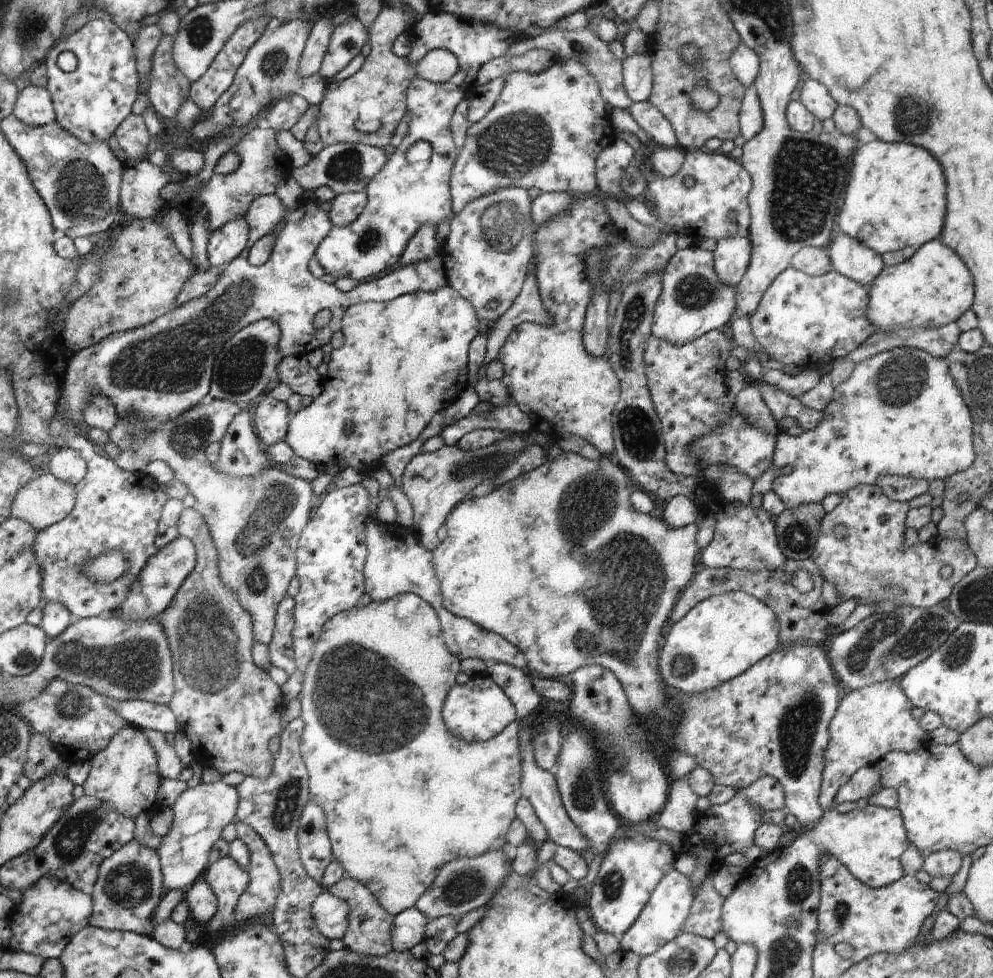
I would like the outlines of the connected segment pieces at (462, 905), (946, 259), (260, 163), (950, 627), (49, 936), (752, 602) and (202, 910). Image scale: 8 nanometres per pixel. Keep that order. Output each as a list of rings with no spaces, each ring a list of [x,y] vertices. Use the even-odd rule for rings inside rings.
[[[504,848],[488,851],[471,859],[451,860],[439,870],[436,880],[416,901],[414,908],[432,920],[446,915],[461,918],[470,911],[486,906],[491,896],[502,886],[508,874],[514,873],[511,870],[512,860],[503,850]]]
[[[935,239],[919,247],[908,260],[885,266],[867,290],[869,303],[865,315],[868,322],[876,328],[874,333],[898,329],[931,329],[956,322],[964,312],[972,309],[975,297],[973,276],[964,261],[942,241]]]
[[[257,125],[240,138],[240,142],[237,142],[232,148],[240,159],[237,169],[227,175],[213,173],[211,179],[204,183],[197,193],[193,193],[188,202],[178,207],[188,222],[196,213],[200,213],[200,209],[204,209],[212,232],[223,227],[227,222],[232,222],[240,217],[244,218],[252,201],[255,201],[256,198],[274,195],[278,182],[290,177],[294,170],[288,155],[278,147],[278,132],[273,128],[262,129]]]
[[[938,603],[927,609],[902,605],[892,610],[892,612],[876,612],[860,621],[853,629],[835,635],[827,643],[827,657],[833,666],[838,681],[844,682],[852,690],[890,679],[899,680],[911,668],[919,665],[920,662],[924,662],[931,654],[934,654],[950,638],[959,624],[959,620],[947,610],[944,603]]]
[[[52,875],[41,876],[32,886],[21,890],[20,903],[14,904],[5,918],[11,930],[6,952],[36,955],[46,961],[58,959],[70,939],[89,925],[92,911],[89,891],[76,889]]]
[[[744,591],[727,592],[721,595],[714,595],[701,603],[698,603],[683,619],[676,622],[672,627],[670,634],[666,640],[662,641],[659,650],[659,673],[661,679],[664,680],[666,686],[672,686],[676,690],[683,692],[683,695],[694,695],[696,693],[703,693],[710,689],[715,689],[723,682],[728,682],[737,676],[740,676],[744,671],[747,671],[751,666],[760,662],[761,658],[768,656],[778,645],[779,622],[775,613],[766,606],[766,603],[760,602],[757,598],[746,594]]]
[[[198,880],[189,887],[184,900],[188,903],[190,914],[194,917],[197,925],[204,927],[216,914],[217,898],[204,880]]]

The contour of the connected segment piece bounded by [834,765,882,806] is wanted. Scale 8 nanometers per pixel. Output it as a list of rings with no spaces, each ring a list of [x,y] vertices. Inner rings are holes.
[[[876,765],[860,768],[841,786],[834,797],[835,806],[842,802],[854,802],[866,798],[881,788],[881,776]]]

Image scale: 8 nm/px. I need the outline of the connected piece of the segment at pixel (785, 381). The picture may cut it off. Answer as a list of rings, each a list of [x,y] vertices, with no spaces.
[[[820,368],[806,369],[800,371],[796,376],[789,375],[779,371],[778,369],[767,369],[763,374],[761,381],[763,383],[779,386],[784,392],[787,392],[790,396],[800,398],[803,394],[811,391],[823,374]]]

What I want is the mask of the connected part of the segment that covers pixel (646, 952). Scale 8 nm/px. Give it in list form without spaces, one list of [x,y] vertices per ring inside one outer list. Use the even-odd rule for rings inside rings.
[[[673,868],[652,891],[646,906],[639,914],[639,918],[621,936],[618,937],[623,951],[647,957],[654,954],[661,946],[674,940],[682,934],[685,920],[688,918],[695,895],[695,888],[687,876],[680,874]]]

